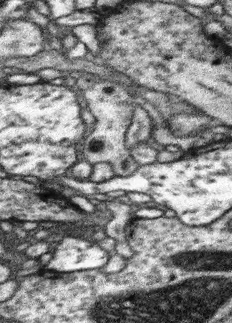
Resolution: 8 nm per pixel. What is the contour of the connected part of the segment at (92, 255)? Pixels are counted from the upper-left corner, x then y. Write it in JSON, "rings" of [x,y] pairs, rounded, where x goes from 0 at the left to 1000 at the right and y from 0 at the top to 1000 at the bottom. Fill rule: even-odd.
{"rings":[[[280,731],[237,765],[224,802],[190,833],[250,845],[409,836],[448,827],[474,783],[414,749],[328,731]]]}

